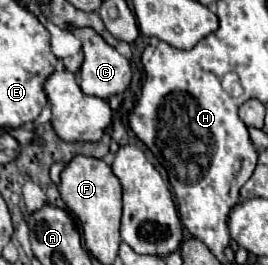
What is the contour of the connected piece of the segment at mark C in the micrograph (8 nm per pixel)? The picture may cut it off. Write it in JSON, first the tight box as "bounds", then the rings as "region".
{"bounds":[68,27,132,97],"region":[[[68,27],[72,31],[74,37],[78,37],[82,41],[82,51],[84,51],[84,61],[80,67],[80,87],[86,95],[94,95],[94,97],[110,97],[110,95],[118,95],[124,93],[126,87],[130,85],[132,79],[132,71],[130,71],[130,63],[124,55],[120,55],[116,51],[116,47],[108,45],[94,29],[90,27]]]}

